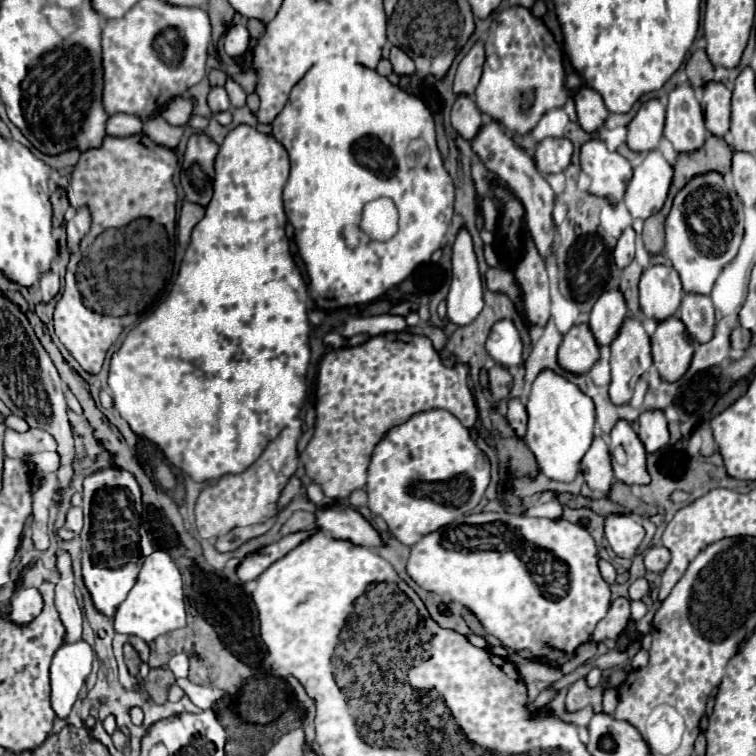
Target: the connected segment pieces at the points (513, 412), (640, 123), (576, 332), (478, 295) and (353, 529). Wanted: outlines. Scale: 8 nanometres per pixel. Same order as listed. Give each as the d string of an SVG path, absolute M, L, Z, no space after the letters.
M509 400L507 420L509 420L509 426L515 430L515 434L523 438L523 432L527 430L527 410L519 400Z
M649 100L641 104L637 116L627 126L627 144L633 152L651 152L659 146L663 138L665 106L659 100Z
M587 324L571 328L559 346L559 366L573 374L587 374L599 358L599 346Z
M463 228L453 244L453 282L447 296L447 318L455 326L471 324L483 310L483 286L469 232Z
M339 502L329 508L317 510L317 526L333 538L347 540L355 546L365 546L373 550L379 550L383 546L379 532L359 512Z

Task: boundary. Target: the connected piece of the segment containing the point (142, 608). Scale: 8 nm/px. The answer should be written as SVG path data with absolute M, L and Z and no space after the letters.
M157 550L145 558L135 586L131 588L131 592L121 602L121 606L115 614L113 630L121 632L121 634L135 634L135 636L143 638L145 642L151 642L157 636L183 628L185 622L187 622L187 614L185 614L185 594L183 594L181 572L171 556L171 552Z

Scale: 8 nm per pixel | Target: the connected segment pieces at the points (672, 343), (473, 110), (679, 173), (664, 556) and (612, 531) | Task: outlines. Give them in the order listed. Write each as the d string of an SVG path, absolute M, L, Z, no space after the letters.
M677 316L661 322L651 336L653 364L661 378L667 382L677 382L691 364L693 348L695 342L685 332L685 324Z
M457 96L451 110L451 124L465 140L473 140L479 134L479 128L483 126L483 116L473 98Z
M711 136L703 144L703 148L699 148L691 154L679 154L677 164L675 164L675 176L673 176L673 182L669 188L667 204L659 212L661 220L671 210L671 202L673 202L677 190L683 188L683 184L687 184L687 180L691 180L703 172L719 172L725 176L731 170L731 156L733 156L733 150L729 148L729 144L717 136Z
M663 546L651 548L645 556L645 566L651 572L663 572L669 562L671 562L671 552L667 552L667 548L663 548Z
M611 514L611 516L607 516L607 522L605 522L605 538L619 558L631 560L631 558L635 558L643 538L645 538L645 530L631 516Z

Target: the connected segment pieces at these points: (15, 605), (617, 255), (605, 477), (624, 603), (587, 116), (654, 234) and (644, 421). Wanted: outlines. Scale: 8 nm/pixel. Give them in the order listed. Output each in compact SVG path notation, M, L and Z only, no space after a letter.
M21 588L11 598L9 620L13 624L23 626L23 624L29 624L31 620L35 620L35 616L39 616L41 610L43 610L43 598L41 598L39 590L35 590L35 588Z
M627 228L623 230L617 246L615 246L615 252L613 252L613 258L615 258L615 264L619 268L627 268L635 256L635 230L633 228Z
M595 438L591 448L581 460L581 472L585 476L587 486L593 492L599 492L603 496L609 494L613 486L613 470L611 470L611 456L607 448L605 438Z
M617 598L607 616L597 624L595 632L593 632L593 640L595 642L605 642L605 640L615 640L627 626L631 618L631 610L629 610L629 600L627 598Z
M581 88L575 96L575 106L577 106L577 118L579 118L579 126L587 132L593 134L599 128L603 128L609 112L603 104L603 98L591 90L591 88Z
M655 214L645 222L645 228L643 228L643 242L649 254L661 254L665 246L665 240L661 238L663 238L663 224L657 224L657 214Z
M643 412L637 422L637 434L649 454L655 454L669 444L669 430L663 412Z

